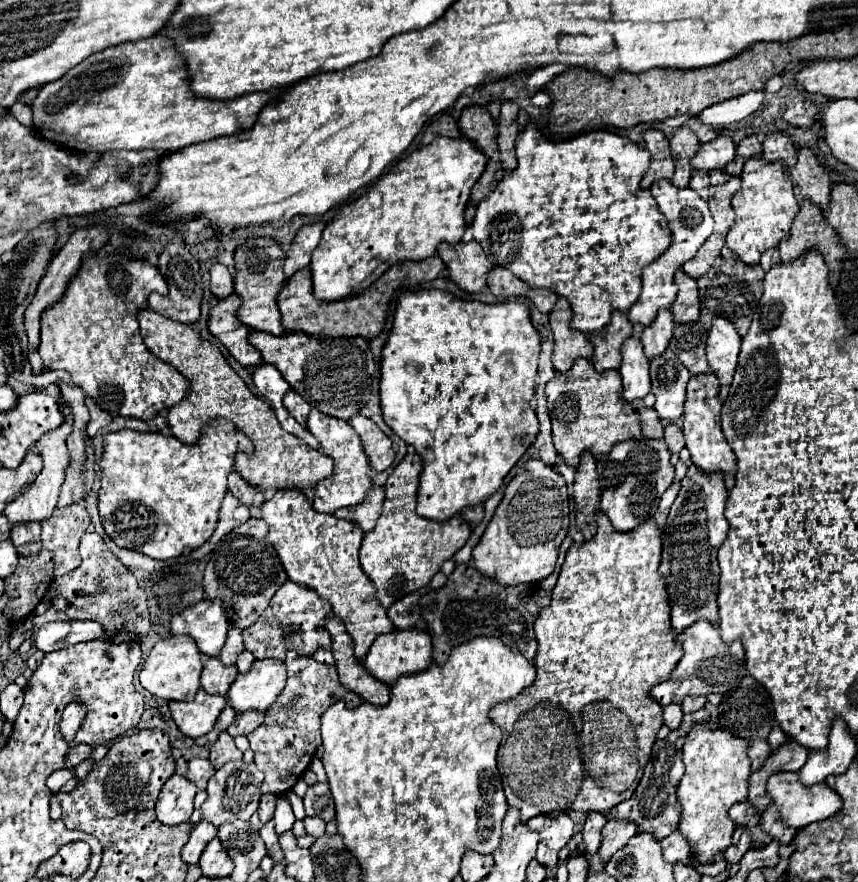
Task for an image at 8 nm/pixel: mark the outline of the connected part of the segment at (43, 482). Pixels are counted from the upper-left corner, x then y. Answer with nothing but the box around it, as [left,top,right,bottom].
[4,400,72,524]

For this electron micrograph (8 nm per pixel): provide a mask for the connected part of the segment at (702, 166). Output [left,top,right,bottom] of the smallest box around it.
[690,136,736,170]

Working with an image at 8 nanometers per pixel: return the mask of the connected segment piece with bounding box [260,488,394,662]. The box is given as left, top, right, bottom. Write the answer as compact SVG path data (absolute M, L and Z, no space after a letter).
M296 488L278 490L262 504L260 510L262 518L270 526L268 540L278 552L288 578L296 584L312 588L320 598L332 604L334 614L344 622L354 640L356 660L362 662L368 648L380 634L394 632L386 610L376 604L372 582L358 564L358 550L364 532L348 520L314 512L308 498Z

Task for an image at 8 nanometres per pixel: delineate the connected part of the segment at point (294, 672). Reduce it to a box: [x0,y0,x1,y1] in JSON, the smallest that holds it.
[248,652,362,794]

